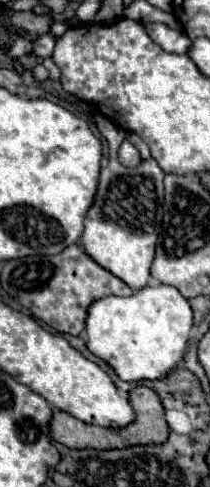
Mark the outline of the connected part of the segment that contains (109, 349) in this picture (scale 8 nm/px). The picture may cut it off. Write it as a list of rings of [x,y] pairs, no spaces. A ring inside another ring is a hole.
[[[173,285],[143,287],[129,297],[109,295],[93,301],[85,319],[85,343],[123,381],[159,379],[183,359],[191,325],[189,301]]]

